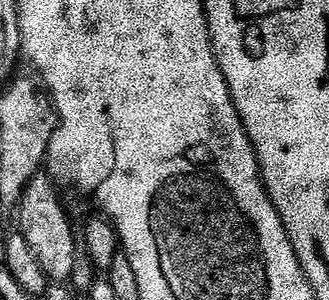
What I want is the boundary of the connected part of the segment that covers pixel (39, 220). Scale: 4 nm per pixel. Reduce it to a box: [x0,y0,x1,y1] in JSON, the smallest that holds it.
[17,174,80,282]

